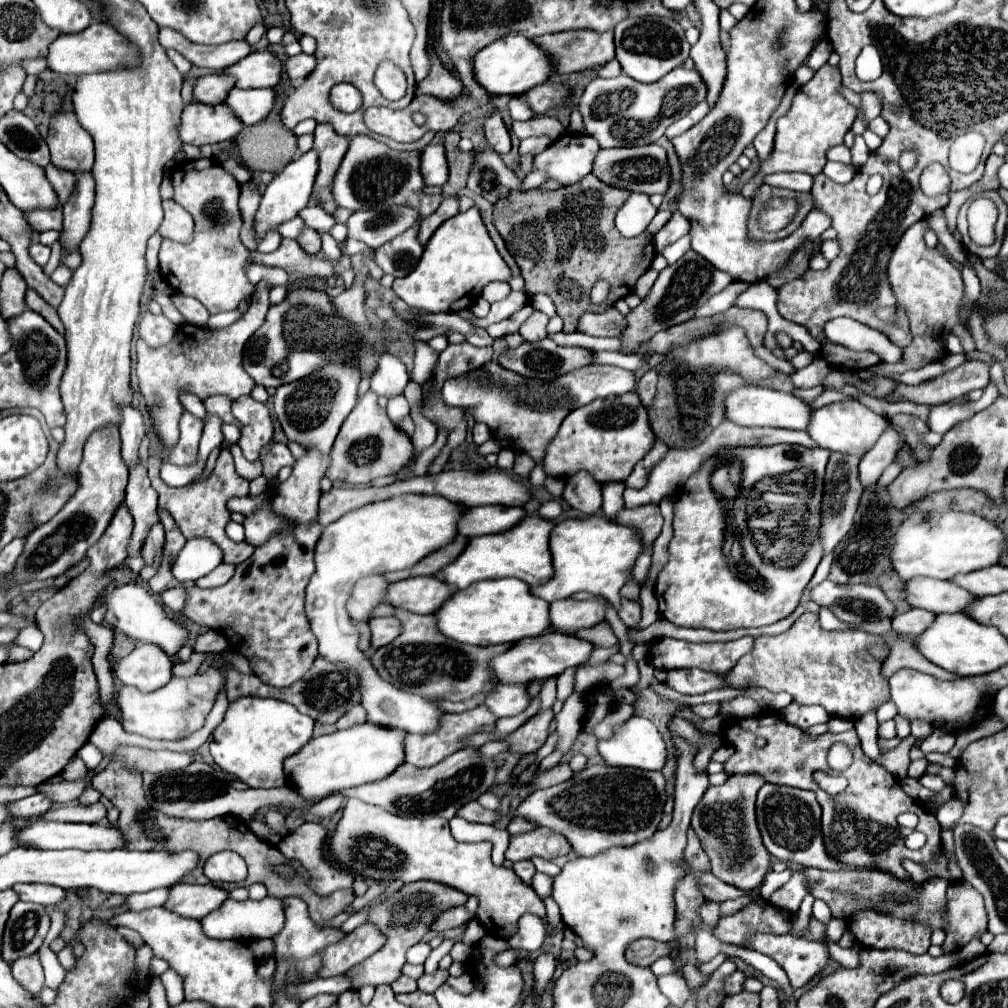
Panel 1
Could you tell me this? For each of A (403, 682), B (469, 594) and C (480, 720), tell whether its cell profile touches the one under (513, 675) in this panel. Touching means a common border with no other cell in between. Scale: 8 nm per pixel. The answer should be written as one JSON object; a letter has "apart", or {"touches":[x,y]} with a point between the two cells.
{"A":{"touches":[493,658]},"B":{"touches":[529,636]},"C":"apart"}

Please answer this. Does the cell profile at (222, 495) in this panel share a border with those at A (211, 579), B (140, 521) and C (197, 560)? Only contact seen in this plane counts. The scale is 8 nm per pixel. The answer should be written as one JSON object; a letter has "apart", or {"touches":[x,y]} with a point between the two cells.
{"A":{"touches":[228,563]},"B":{"touches":[152,487]},"C":{"touches":[212,541]}}

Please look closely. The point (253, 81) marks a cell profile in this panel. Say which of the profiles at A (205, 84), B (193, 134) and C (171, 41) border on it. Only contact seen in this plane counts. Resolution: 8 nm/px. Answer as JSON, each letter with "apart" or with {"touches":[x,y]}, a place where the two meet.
{"A":{"touches":[231,76]},"B":"apart","C":{"touches":[235,63]}}

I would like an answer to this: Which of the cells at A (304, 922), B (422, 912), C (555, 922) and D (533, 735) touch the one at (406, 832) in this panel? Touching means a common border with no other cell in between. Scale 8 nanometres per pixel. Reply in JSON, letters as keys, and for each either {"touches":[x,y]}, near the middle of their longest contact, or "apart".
{"A":"apart","B":{"touches":[441,882]},"C":{"touches":[545,909]},"D":"apart"}

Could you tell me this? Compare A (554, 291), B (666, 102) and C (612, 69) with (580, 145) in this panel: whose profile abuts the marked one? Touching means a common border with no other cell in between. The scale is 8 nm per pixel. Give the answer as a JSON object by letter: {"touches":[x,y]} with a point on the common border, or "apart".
{"A":{"touches":[577,181]},"B":{"touches":[594,138]},"C":"apart"}

